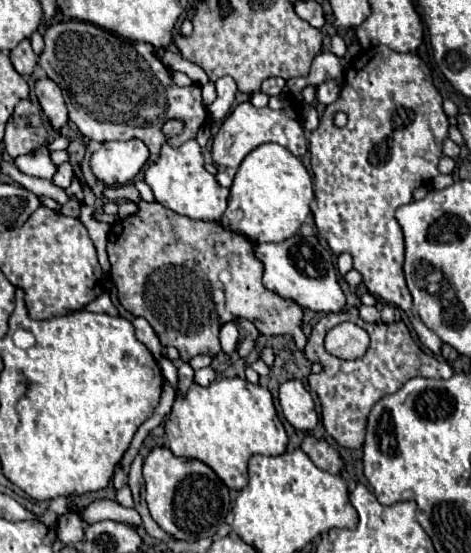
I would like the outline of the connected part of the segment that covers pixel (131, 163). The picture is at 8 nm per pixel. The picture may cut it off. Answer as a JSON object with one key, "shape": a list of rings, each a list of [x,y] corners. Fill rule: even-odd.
{"shape":[[[139,139],[105,141],[91,155],[91,171],[105,185],[125,185],[135,179],[149,159],[149,149]]]}

